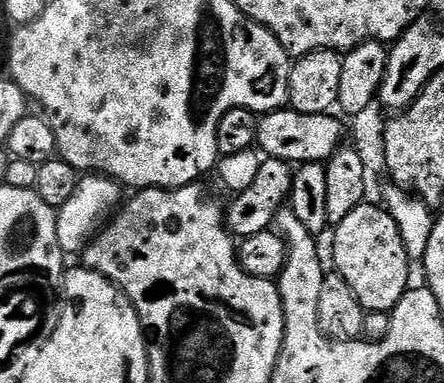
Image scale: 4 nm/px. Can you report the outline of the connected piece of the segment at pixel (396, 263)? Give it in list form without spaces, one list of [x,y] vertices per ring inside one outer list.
[[[366,204],[353,208],[339,226],[334,227],[335,233],[335,266],[334,269],[345,279],[363,309],[373,310],[395,309],[401,296],[409,288],[407,282],[411,278],[413,262],[407,257],[401,232],[391,214],[383,206]]]

